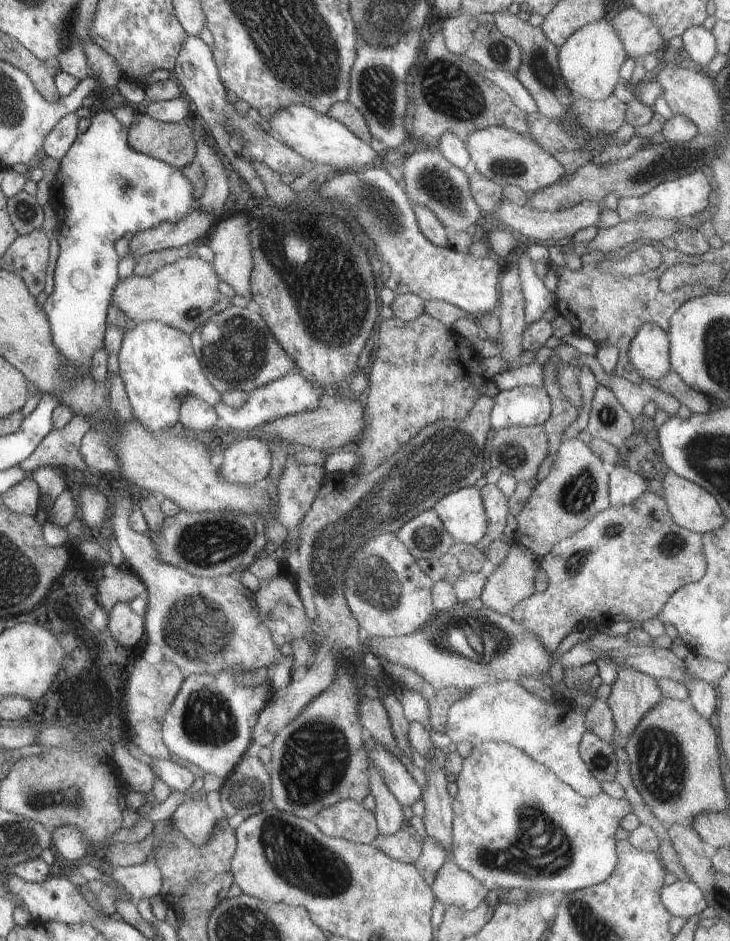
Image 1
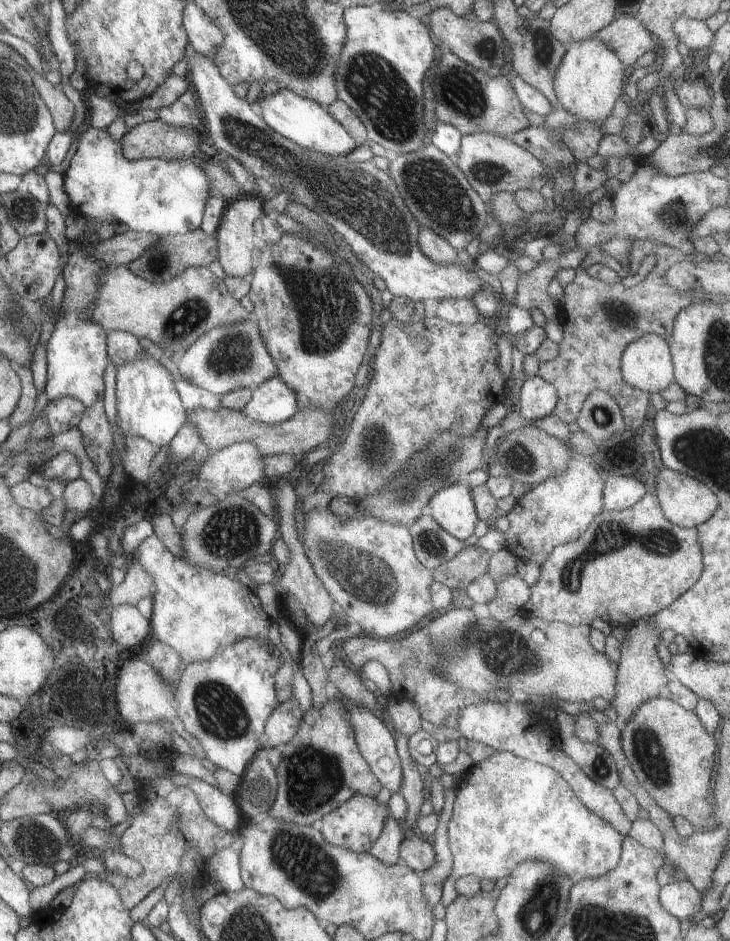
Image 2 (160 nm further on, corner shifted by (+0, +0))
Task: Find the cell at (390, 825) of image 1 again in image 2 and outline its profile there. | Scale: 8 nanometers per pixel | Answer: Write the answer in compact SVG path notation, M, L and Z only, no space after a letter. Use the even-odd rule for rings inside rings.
M389 814L382 834L377 841L374 841L369 854L387 865L402 864L403 860L400 858L400 847L402 840L405 839L402 832L400 821L396 816Z

